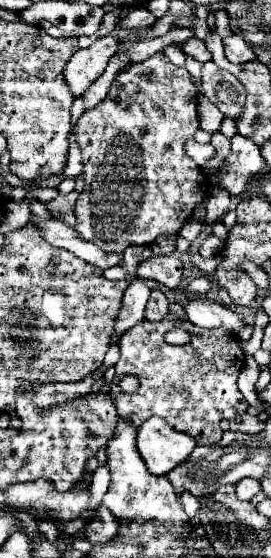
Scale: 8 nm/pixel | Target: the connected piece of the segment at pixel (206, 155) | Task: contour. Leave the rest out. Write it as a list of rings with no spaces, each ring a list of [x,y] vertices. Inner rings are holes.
[[[191,141],[189,145],[185,145],[185,153],[199,165],[199,167],[205,167],[213,157],[215,157],[215,149],[213,145],[199,145],[197,141]]]

